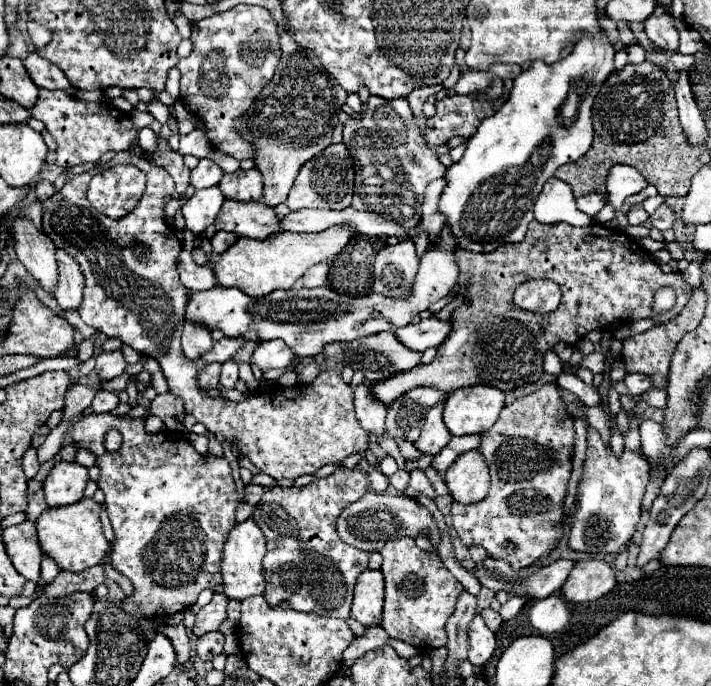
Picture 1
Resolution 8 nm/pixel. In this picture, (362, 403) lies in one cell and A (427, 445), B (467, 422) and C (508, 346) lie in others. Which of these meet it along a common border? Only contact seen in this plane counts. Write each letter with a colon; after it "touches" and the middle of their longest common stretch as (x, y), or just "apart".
A: apart
B: apart
C: touches (375, 397)

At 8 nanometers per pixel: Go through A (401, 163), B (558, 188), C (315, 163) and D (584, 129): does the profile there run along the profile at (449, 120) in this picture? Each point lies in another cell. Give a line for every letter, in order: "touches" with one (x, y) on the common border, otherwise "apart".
A: touches (424, 139)
B: apart
C: apart
D: touches (479, 125)

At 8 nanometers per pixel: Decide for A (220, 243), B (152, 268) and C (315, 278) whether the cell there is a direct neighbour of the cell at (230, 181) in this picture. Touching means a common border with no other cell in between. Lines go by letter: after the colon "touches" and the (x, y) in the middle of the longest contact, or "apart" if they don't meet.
A: apart
B: apart
C: apart

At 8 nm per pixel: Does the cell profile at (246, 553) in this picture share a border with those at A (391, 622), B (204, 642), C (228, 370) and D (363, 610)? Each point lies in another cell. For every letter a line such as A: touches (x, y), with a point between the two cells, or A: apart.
A: apart
B: apart
C: apart
D: apart

